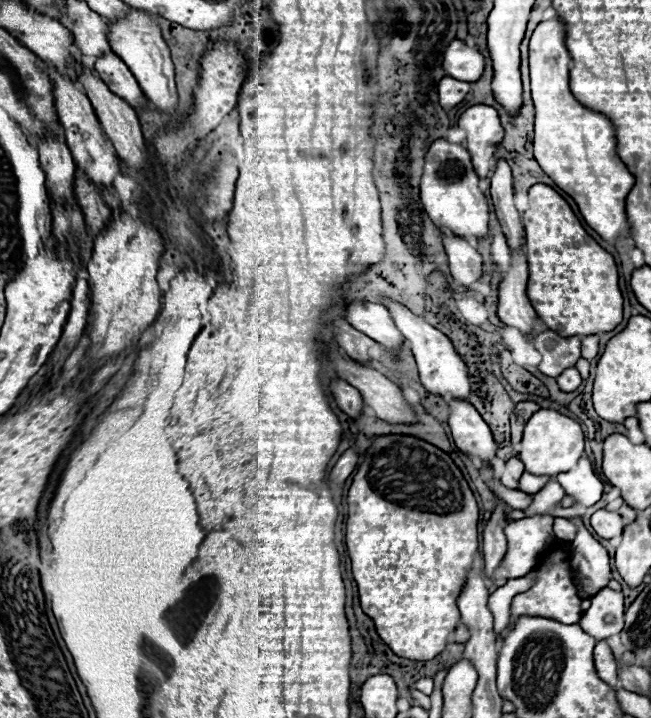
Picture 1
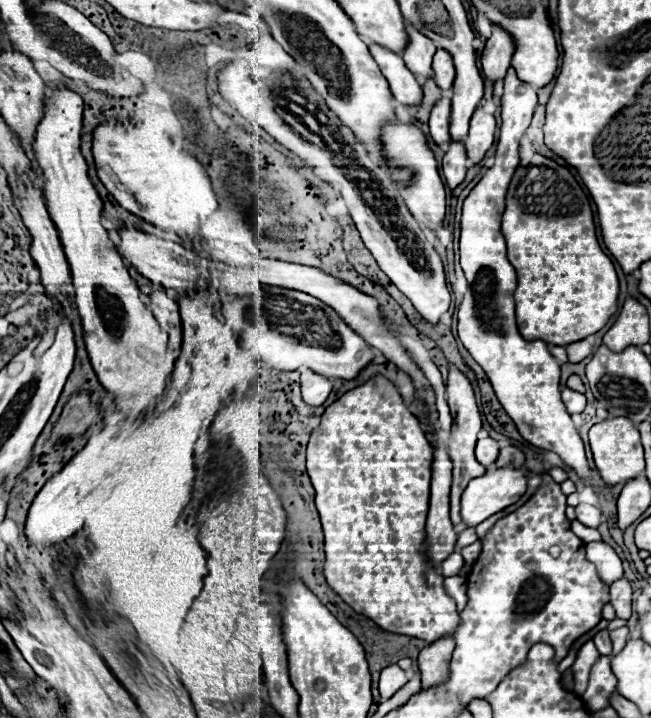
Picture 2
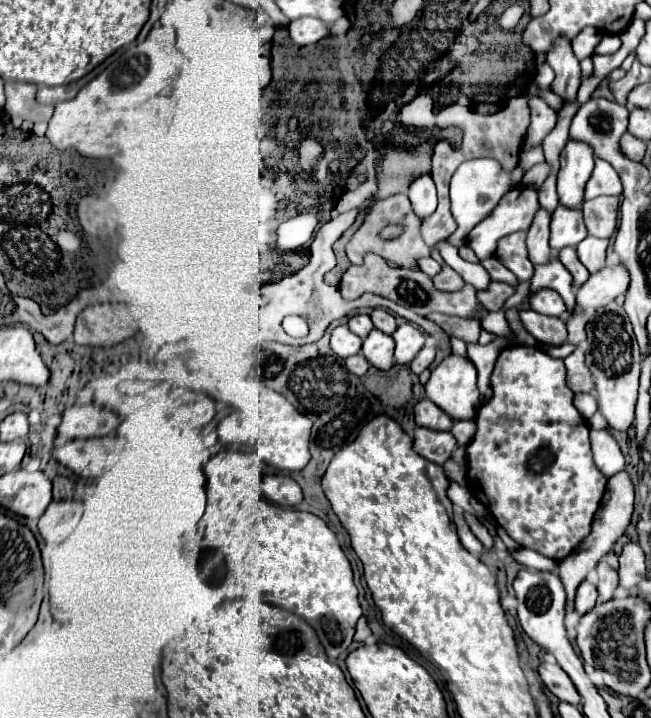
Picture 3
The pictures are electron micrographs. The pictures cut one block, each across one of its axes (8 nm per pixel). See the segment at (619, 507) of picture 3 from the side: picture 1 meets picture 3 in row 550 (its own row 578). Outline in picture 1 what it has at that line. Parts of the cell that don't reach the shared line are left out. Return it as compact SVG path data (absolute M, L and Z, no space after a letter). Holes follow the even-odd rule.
M572 518L578 526L578 534L570 544L570 566L578 582L578 594L582 598L594 596L610 580L610 558L604 546L600 546L584 528L580 518Z

